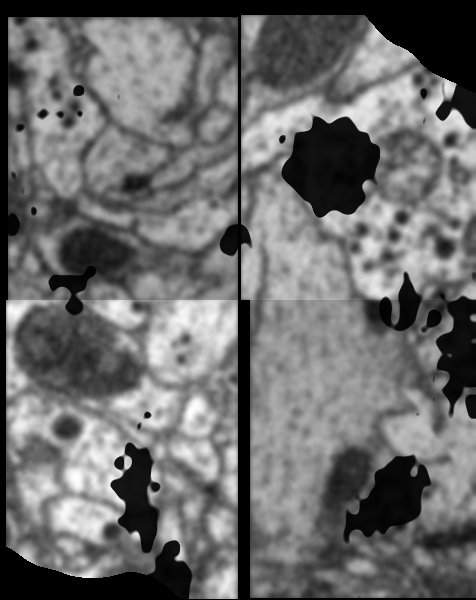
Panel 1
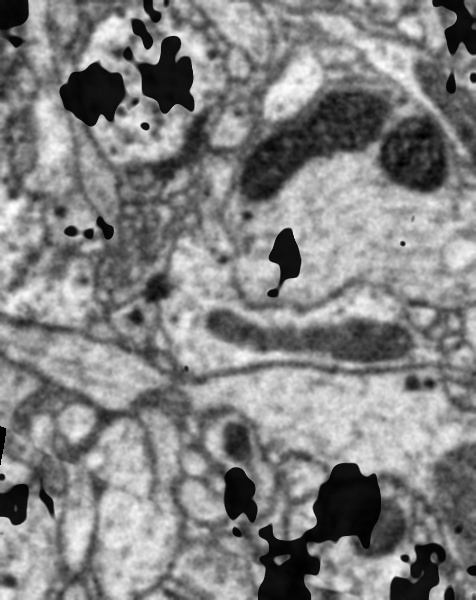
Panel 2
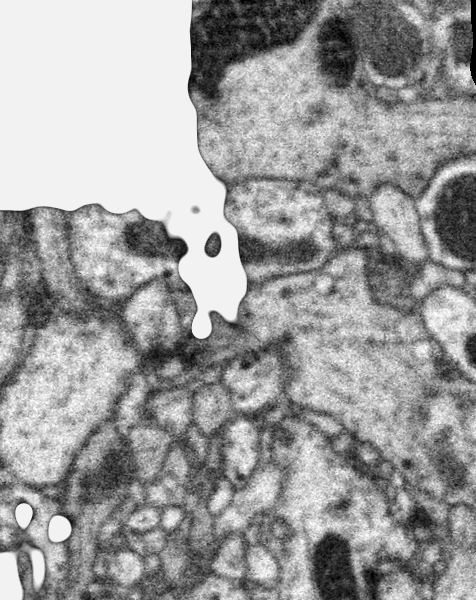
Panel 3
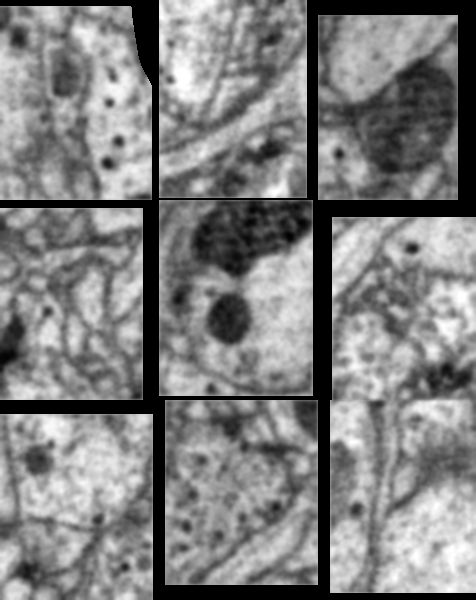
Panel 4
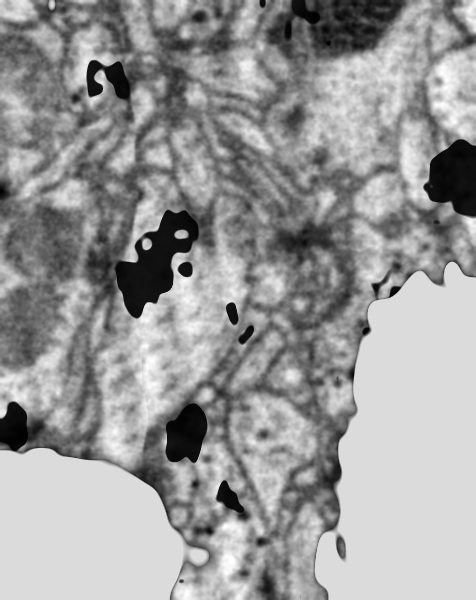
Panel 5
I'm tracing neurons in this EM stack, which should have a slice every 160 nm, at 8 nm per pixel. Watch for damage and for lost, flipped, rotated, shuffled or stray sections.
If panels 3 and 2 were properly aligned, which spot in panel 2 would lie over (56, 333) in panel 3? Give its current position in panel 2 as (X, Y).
(127, 413)

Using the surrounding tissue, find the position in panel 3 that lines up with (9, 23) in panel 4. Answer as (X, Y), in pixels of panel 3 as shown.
(330, 4)

